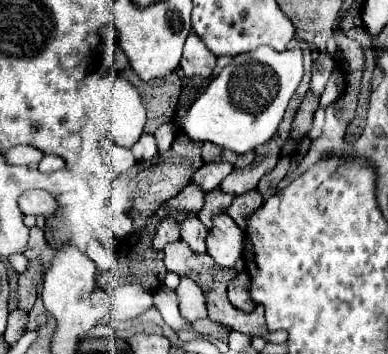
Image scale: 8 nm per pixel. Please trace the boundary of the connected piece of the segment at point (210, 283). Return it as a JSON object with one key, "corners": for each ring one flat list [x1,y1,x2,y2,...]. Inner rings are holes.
{"corners":[[183,240,167,244,167,248,163,252,165,252,165,266,167,266,169,272,175,272,179,276,187,276,187,278,195,280,201,286,201,290,205,294,205,300,207,300,209,320,219,322,219,324,223,324,229,330,237,330,237,332,243,332,243,334,249,334,249,336,269,338,269,330,267,330,267,324,265,324,265,308,263,306,257,306,253,312,241,312,241,310,235,310,235,306,229,304,227,284,241,272,241,266,231,268,231,270,221,268,221,266,215,264,215,260,209,254,191,252,191,248]]}

